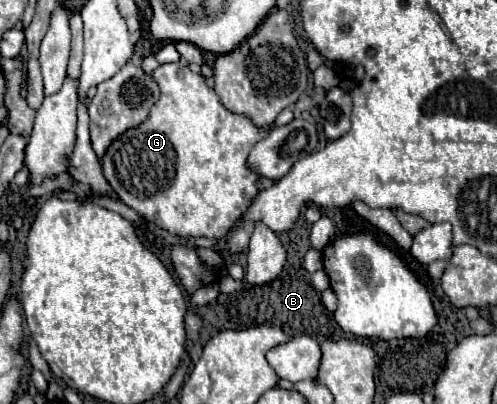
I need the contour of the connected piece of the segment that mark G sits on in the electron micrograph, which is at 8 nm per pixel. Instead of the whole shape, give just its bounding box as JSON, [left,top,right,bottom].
[102,63,268,239]

